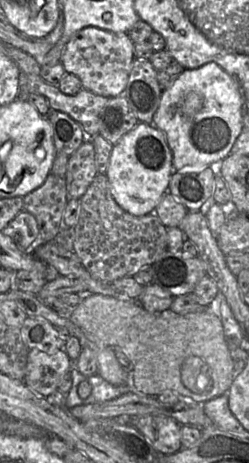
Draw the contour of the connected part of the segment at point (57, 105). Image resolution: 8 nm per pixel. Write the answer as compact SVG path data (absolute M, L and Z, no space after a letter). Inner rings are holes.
M21 71L20 86L26 86L31 93L44 96L51 110L69 115L82 127L87 137L99 134L100 113L109 98L85 88L75 95L66 95L58 86L45 82L40 75L25 74Z

